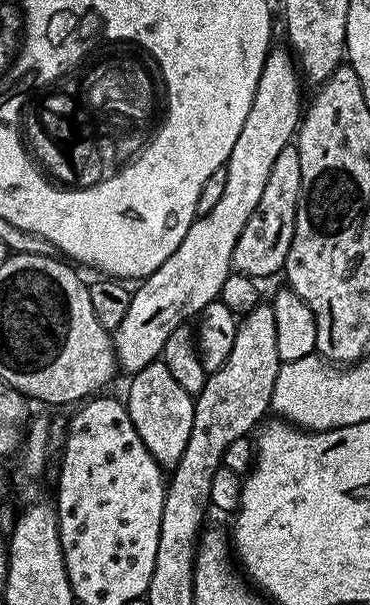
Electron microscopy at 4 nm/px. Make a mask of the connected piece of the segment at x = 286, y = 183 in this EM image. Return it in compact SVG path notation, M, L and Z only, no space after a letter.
M291 144L280 151L280 156L276 156L276 164L272 164L272 176L268 176L268 185L260 195L260 204L256 204L256 212L248 216L248 224L244 224L240 240L236 240L231 267L237 273L263 280L262 278L270 278L277 270L279 273L285 267L288 248L294 235L299 196L300 152L297 145Z

